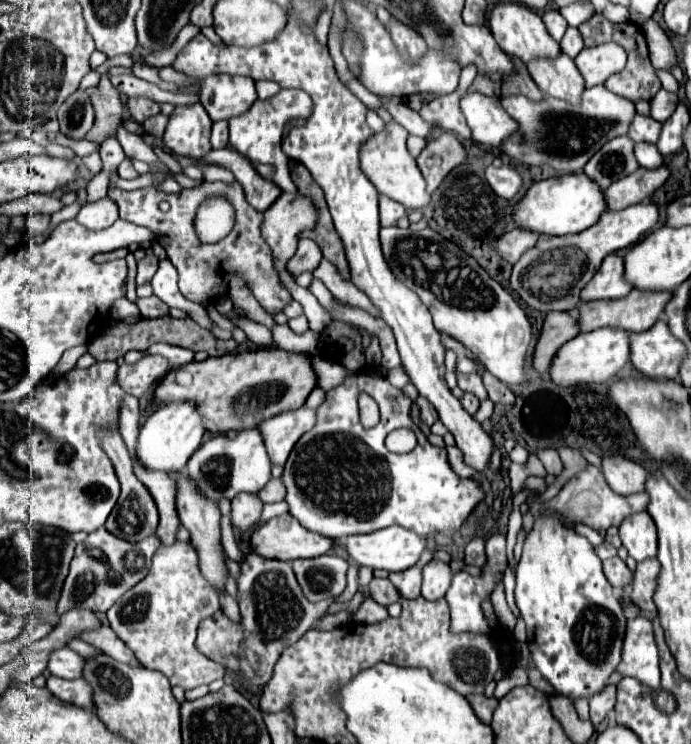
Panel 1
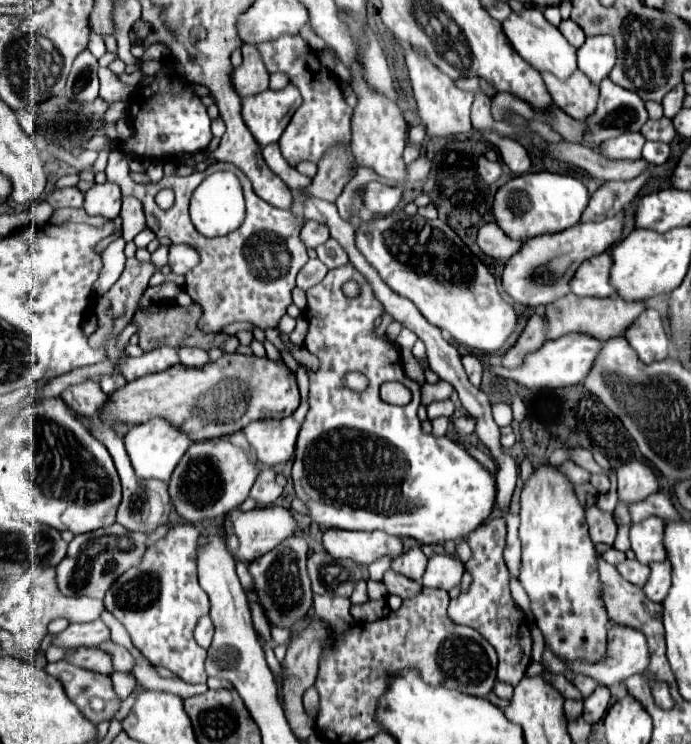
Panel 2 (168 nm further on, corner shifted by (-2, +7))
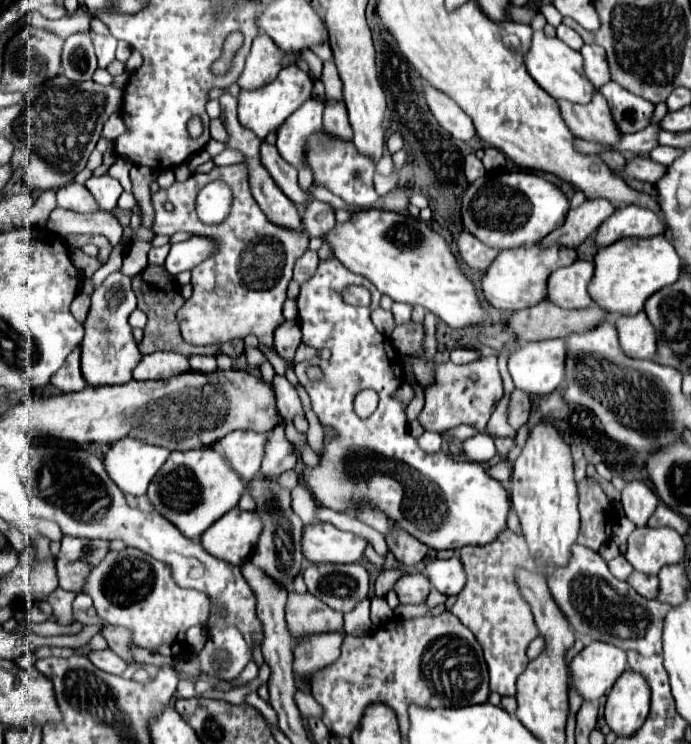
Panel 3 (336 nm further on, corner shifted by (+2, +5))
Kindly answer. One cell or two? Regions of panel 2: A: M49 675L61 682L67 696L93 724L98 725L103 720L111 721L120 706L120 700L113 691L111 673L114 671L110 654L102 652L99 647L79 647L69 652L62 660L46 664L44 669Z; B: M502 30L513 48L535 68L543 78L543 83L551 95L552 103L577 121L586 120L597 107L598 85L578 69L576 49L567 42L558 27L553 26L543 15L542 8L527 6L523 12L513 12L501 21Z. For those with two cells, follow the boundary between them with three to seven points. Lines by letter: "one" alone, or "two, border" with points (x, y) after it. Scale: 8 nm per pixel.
A: two, border (62, 660), (64, 659), (78, 667), (109, 675)
B: two, border (577, 69), (567, 78), (558, 78), (548, 70), (544, 70), (541, 73)

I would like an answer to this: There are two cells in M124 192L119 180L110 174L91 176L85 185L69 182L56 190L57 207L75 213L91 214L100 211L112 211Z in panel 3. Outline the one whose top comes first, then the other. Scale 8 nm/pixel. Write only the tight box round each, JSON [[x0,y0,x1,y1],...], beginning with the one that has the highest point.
[[84,173,124,211],[56,181,100,214]]

